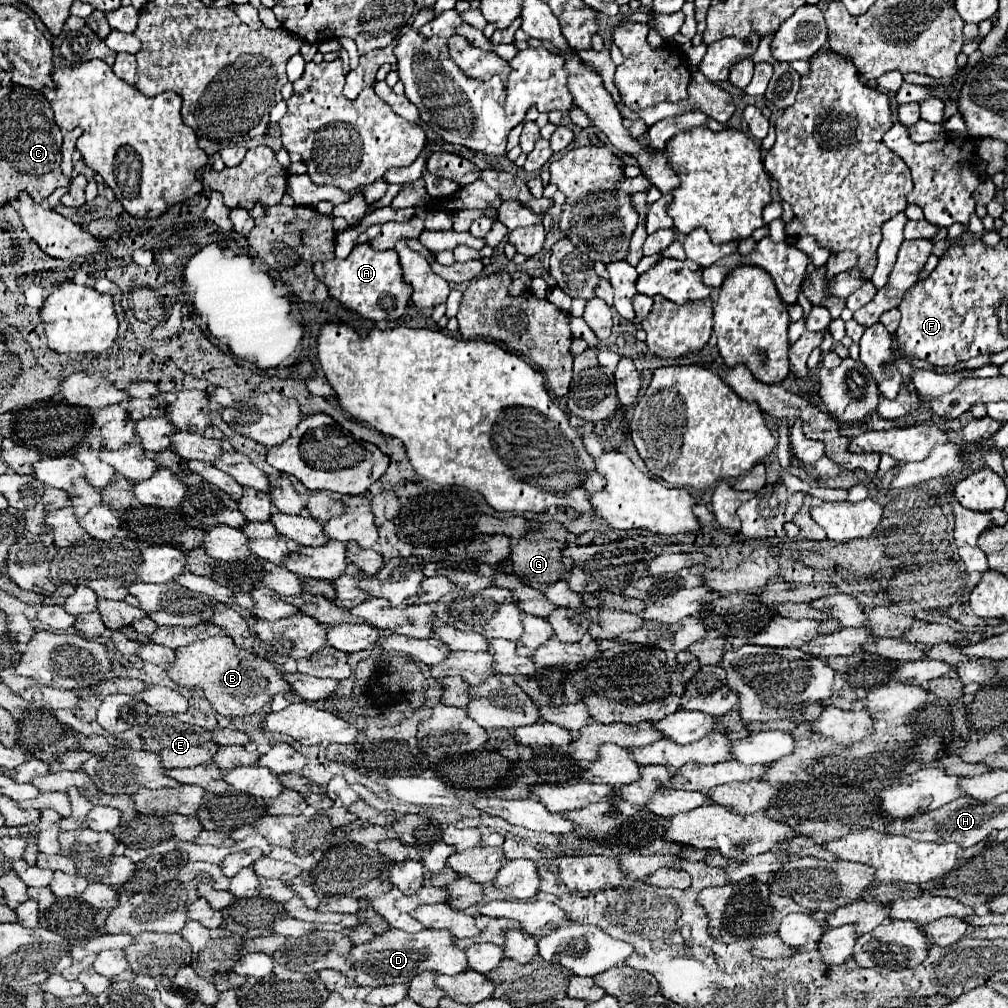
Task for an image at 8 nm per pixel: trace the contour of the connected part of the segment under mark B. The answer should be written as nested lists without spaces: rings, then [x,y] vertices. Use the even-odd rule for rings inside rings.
[[[208,637],[186,647],[178,647],[174,653],[174,663],[166,667],[168,677],[180,687],[202,689],[204,697],[220,715],[252,715],[258,713],[276,693],[292,693],[290,685],[282,679],[280,669],[250,651],[238,649],[230,637]]]

